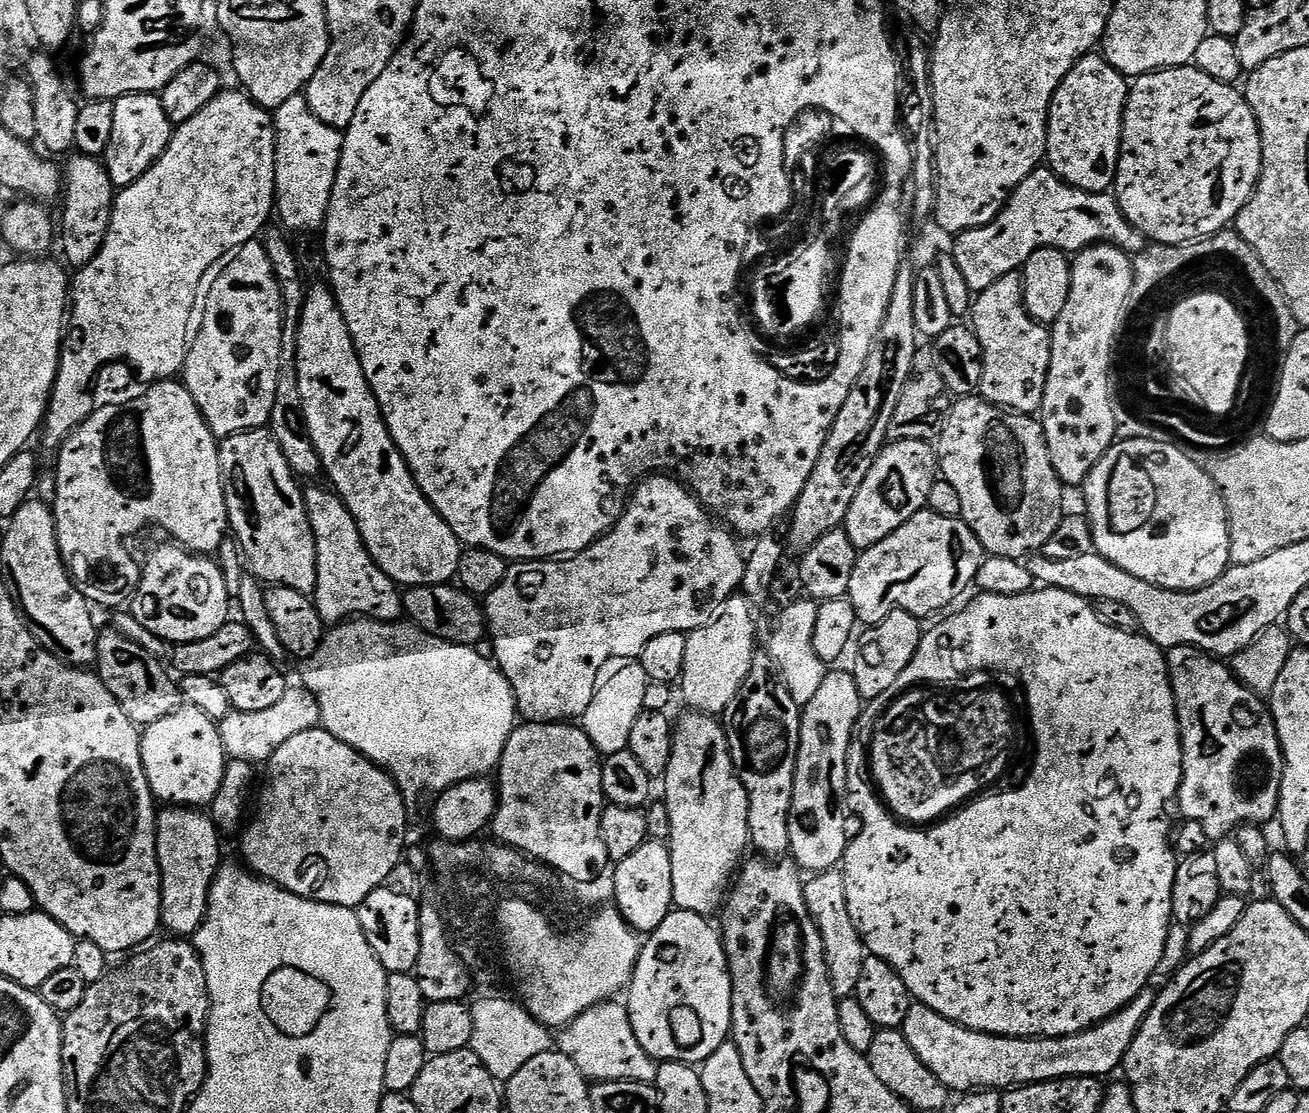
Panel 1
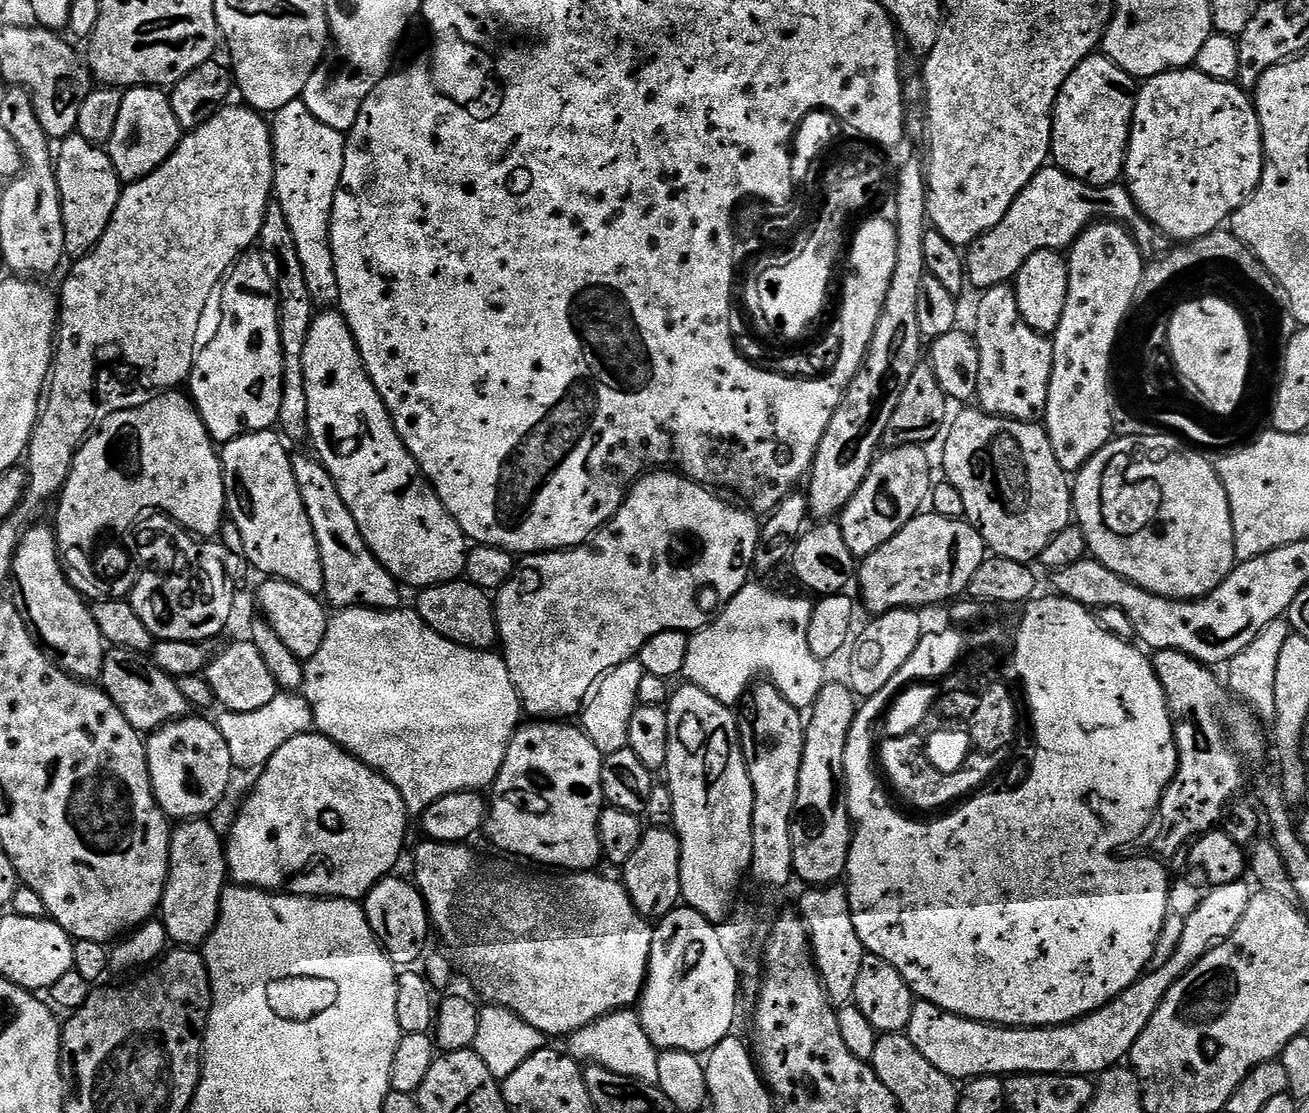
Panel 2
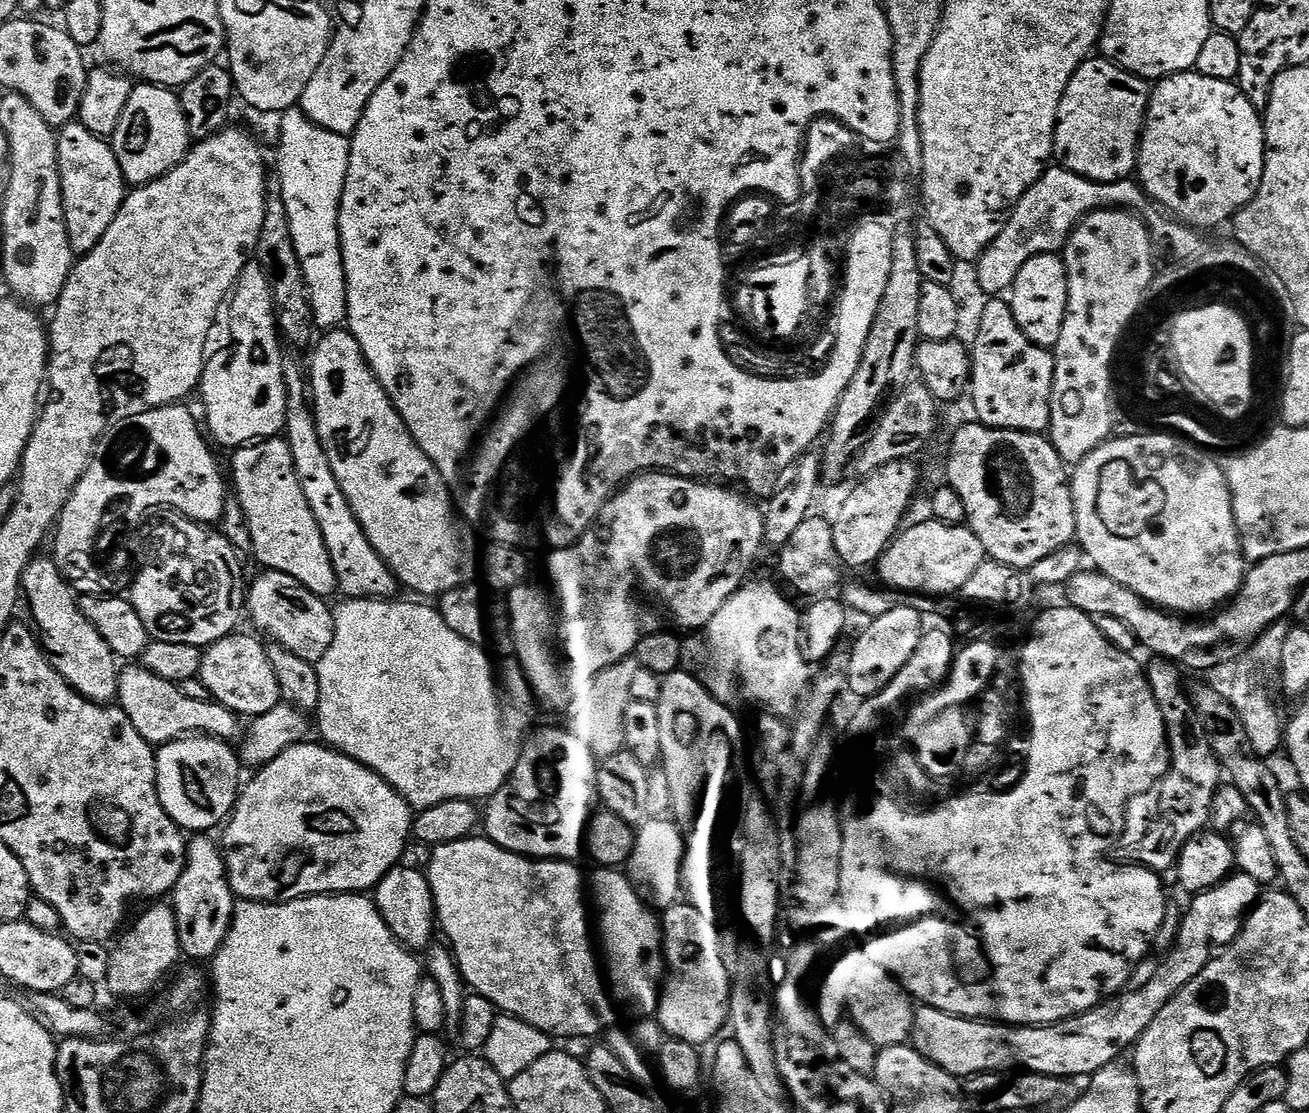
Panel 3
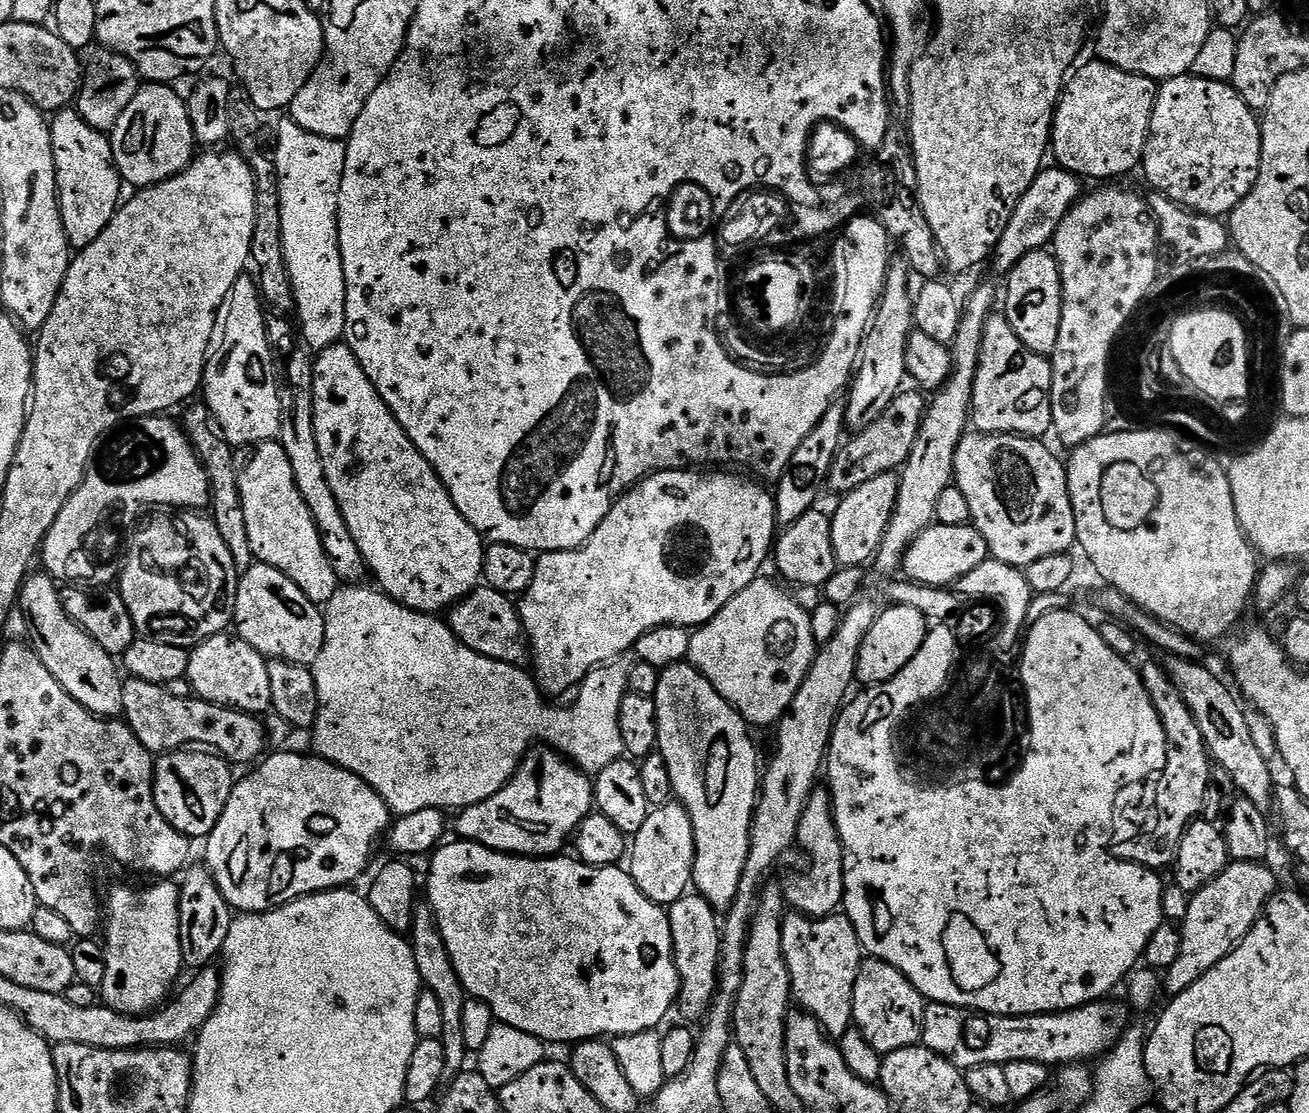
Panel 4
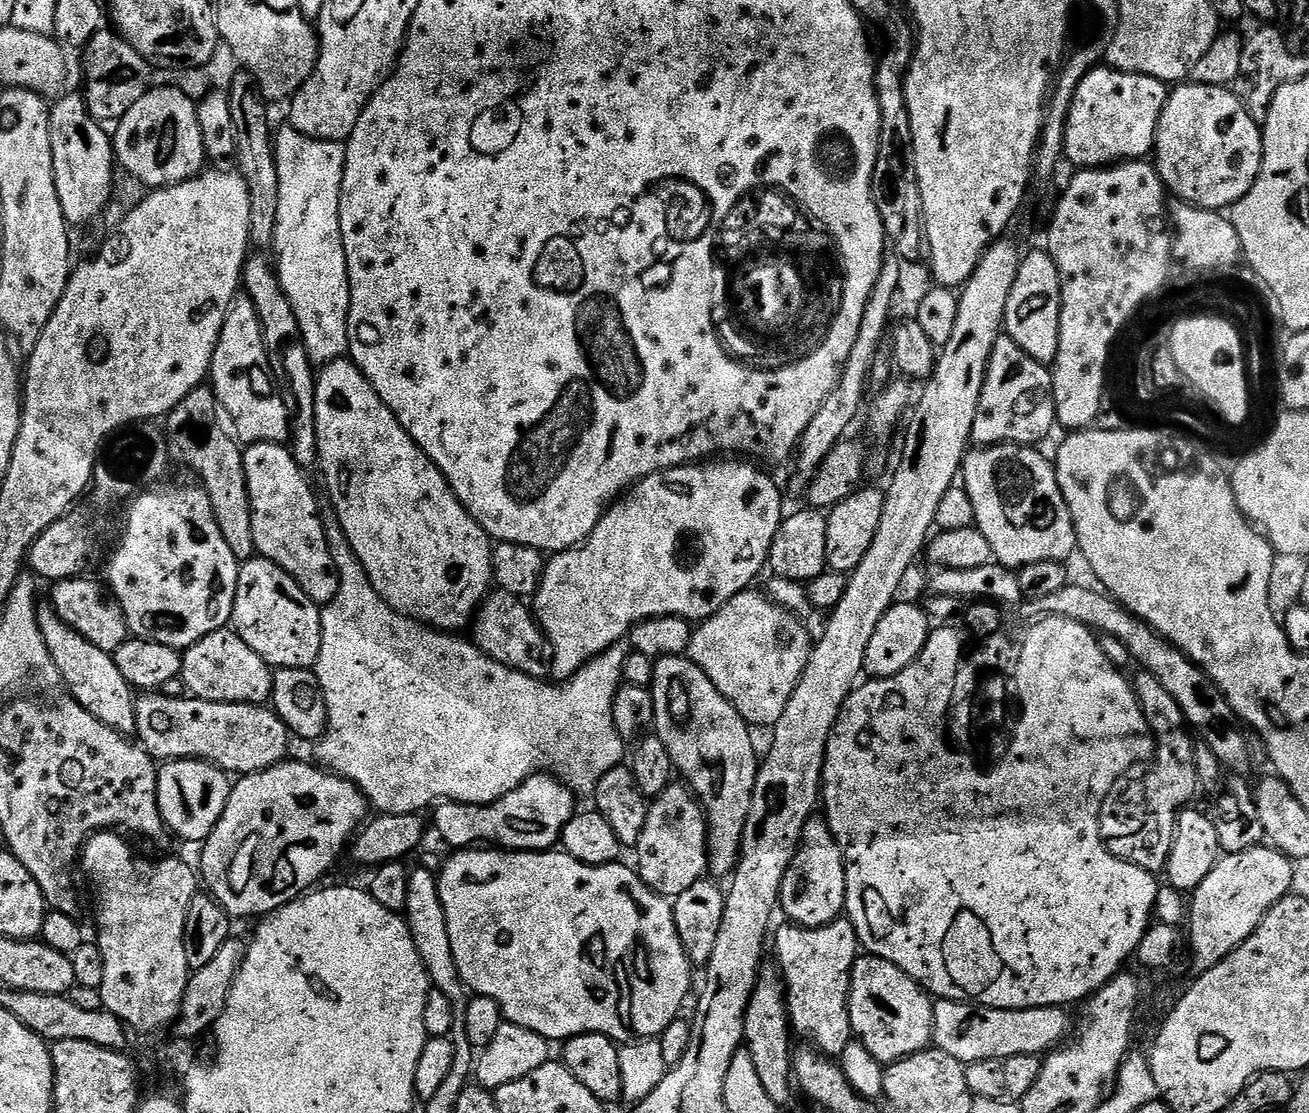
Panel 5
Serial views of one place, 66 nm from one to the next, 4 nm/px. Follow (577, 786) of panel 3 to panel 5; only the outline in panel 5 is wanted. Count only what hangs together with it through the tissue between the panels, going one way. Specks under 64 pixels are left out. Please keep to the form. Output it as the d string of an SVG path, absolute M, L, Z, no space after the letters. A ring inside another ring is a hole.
M537 774L526 778L518 790L498 798L492 804L461 804L459 802L440 802L436 808L436 832L449 844L449 849L463 850L473 846L483 845L483 840L489 840L489 845L499 845L504 850L519 850L522 852L546 852L555 849L560 842L560 835L577 811L577 797L567 784L557 780L551 774Z

